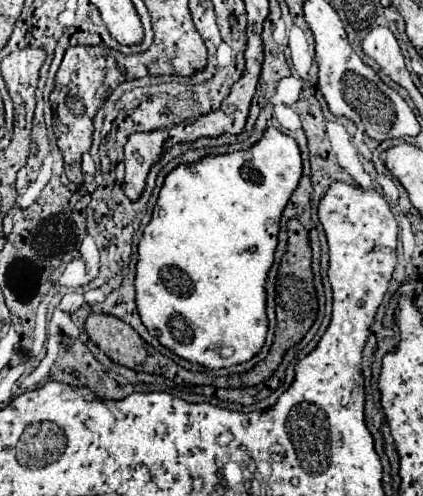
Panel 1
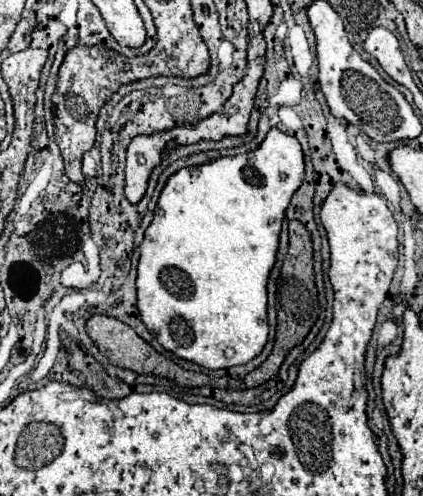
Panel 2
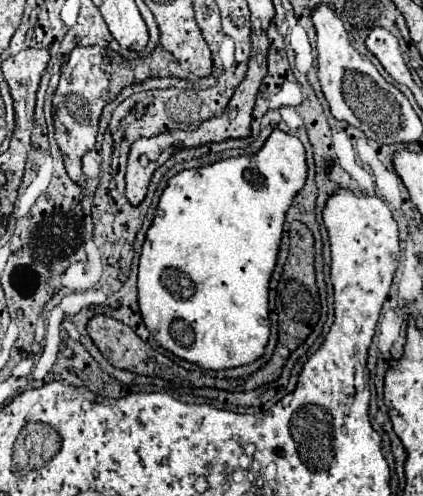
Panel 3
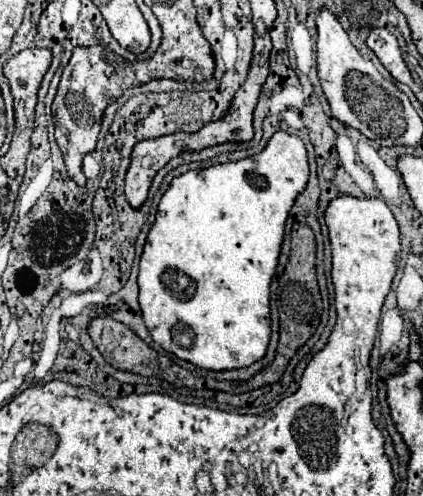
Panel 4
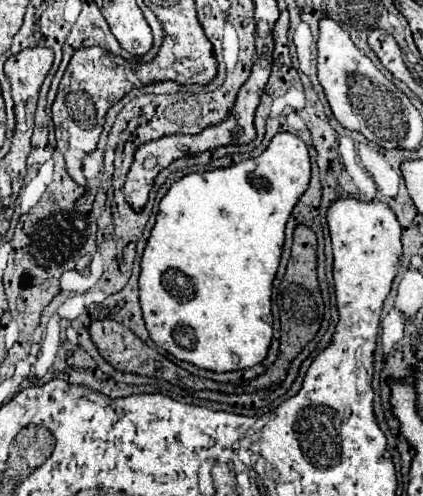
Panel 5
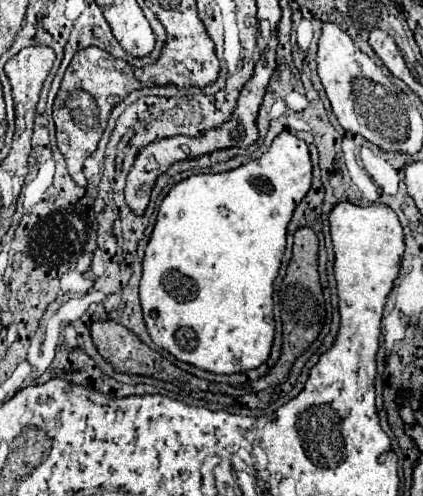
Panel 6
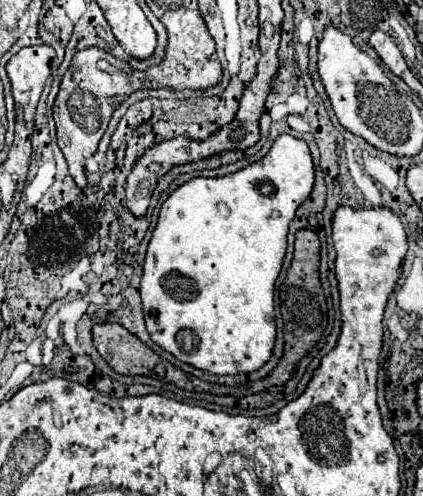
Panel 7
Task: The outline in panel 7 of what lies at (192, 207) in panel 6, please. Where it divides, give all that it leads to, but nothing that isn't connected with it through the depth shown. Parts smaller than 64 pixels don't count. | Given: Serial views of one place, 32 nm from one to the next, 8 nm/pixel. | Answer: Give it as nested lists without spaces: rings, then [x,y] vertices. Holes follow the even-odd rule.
[[[280,134],[270,152],[242,170],[226,176],[216,176],[216,178],[206,178],[206,176],[196,176],[182,186],[178,186],[162,204],[160,214],[158,214],[158,224],[154,228],[152,240],[146,250],[146,260],[144,260],[144,274],[142,274],[142,284],[140,284],[140,296],[142,296],[142,308],[144,308],[144,318],[146,318],[146,328],[154,344],[170,352],[176,360],[186,362],[196,366],[198,370],[210,372],[210,374],[246,374],[252,370],[258,370],[262,364],[266,364],[272,356],[274,340],[276,340],[276,322],[274,322],[274,282],[280,274],[282,260],[286,254],[286,234],[288,226],[294,218],[296,208],[308,198],[310,190],[314,186],[314,164],[312,156],[308,150],[308,144],[300,138],[294,138],[290,134]]]

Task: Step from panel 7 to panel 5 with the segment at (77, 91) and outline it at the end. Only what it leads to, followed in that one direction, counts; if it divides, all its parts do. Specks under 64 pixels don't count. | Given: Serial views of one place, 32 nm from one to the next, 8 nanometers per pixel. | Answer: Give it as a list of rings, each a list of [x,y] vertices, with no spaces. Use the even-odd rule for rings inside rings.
[[[100,46],[78,48],[64,70],[56,100],[52,104],[52,118],[56,126],[56,142],[58,150],[66,160],[66,168],[70,178],[78,186],[86,186],[86,178],[82,174],[82,160],[86,154],[96,150],[98,136],[104,126],[106,110],[108,110],[108,64],[114,70],[120,66],[118,58]]]

